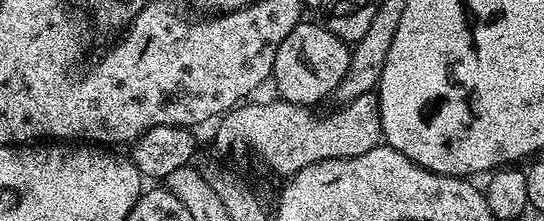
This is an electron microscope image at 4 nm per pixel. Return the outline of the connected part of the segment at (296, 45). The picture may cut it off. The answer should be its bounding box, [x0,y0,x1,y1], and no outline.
[272,19,351,106]

